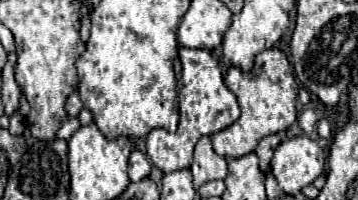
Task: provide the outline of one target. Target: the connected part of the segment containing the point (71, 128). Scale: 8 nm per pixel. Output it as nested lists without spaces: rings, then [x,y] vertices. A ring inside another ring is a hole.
[[[67,119],[67,121],[59,127],[59,131],[57,131],[57,135],[55,135],[55,137],[57,137],[57,139],[65,139],[65,141],[67,141],[67,139],[69,139],[69,137],[79,129],[79,127],[81,127],[79,119]]]

